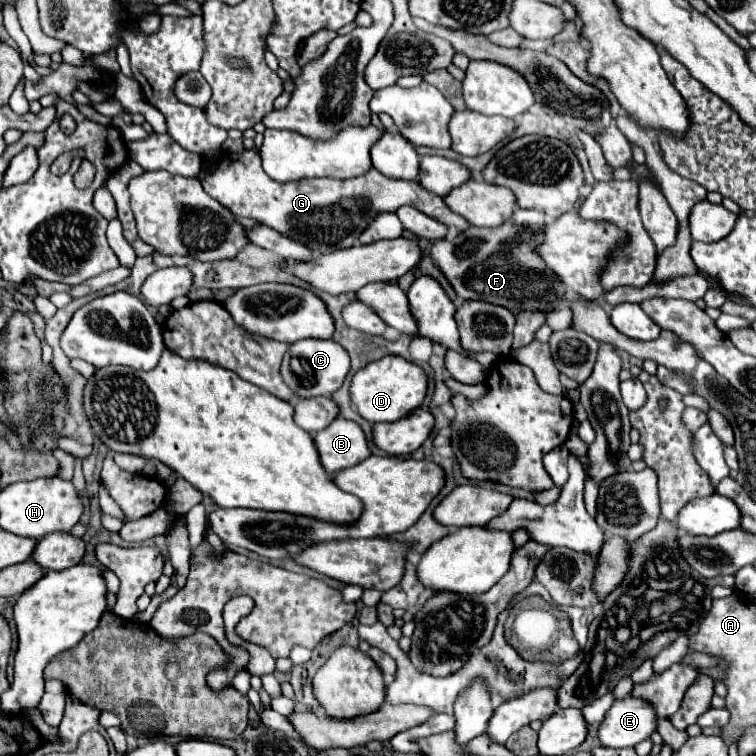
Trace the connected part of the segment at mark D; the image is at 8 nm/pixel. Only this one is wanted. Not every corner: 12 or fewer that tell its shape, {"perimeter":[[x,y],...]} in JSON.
{"perimeter":[[392,354],[350,384],[360,416],[396,422],[424,402],[426,372]]}

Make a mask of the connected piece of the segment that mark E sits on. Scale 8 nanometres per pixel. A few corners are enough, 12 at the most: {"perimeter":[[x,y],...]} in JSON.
{"perimeter":[[640,698],[616,700],[598,728],[602,746],[632,748],[656,732]]}

